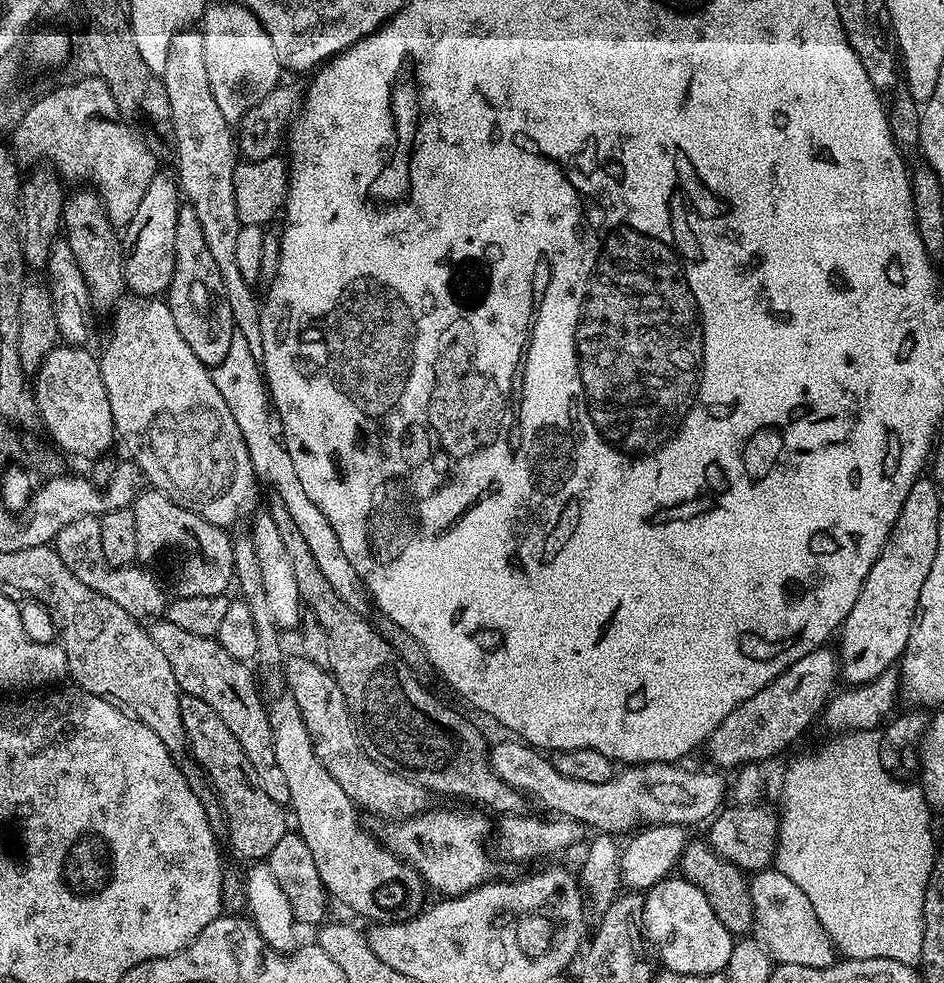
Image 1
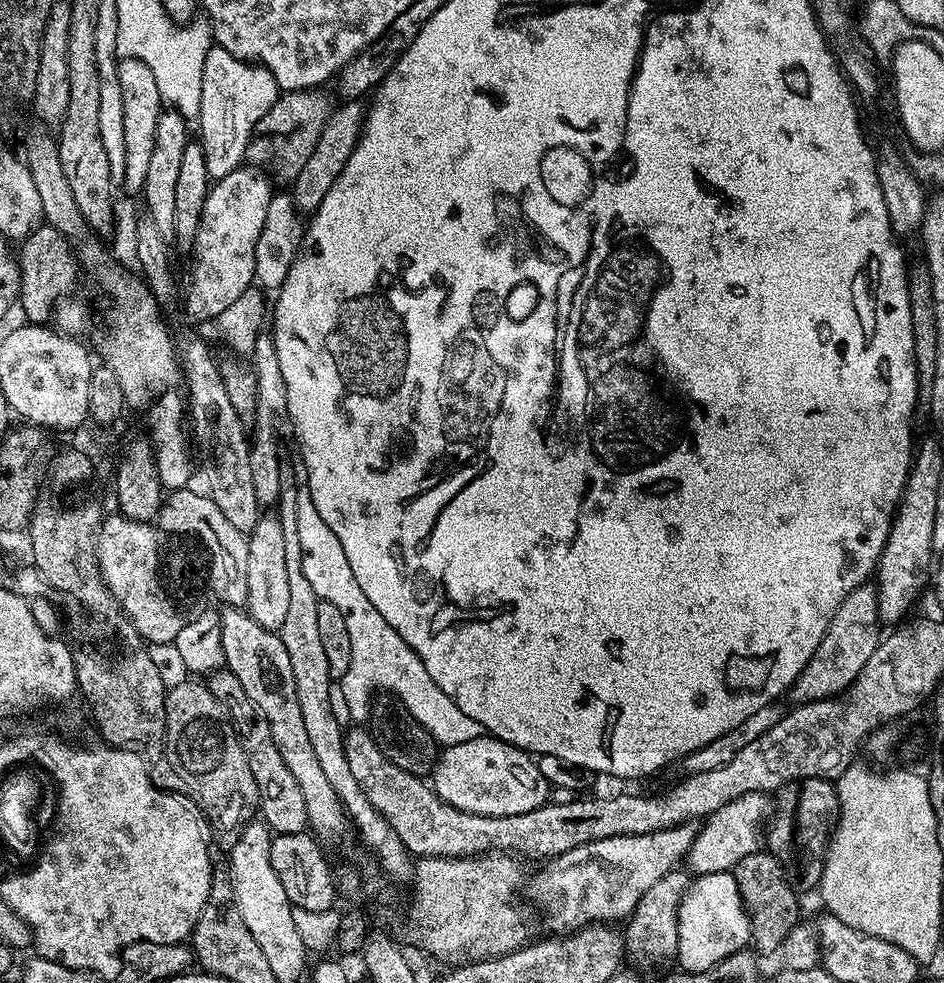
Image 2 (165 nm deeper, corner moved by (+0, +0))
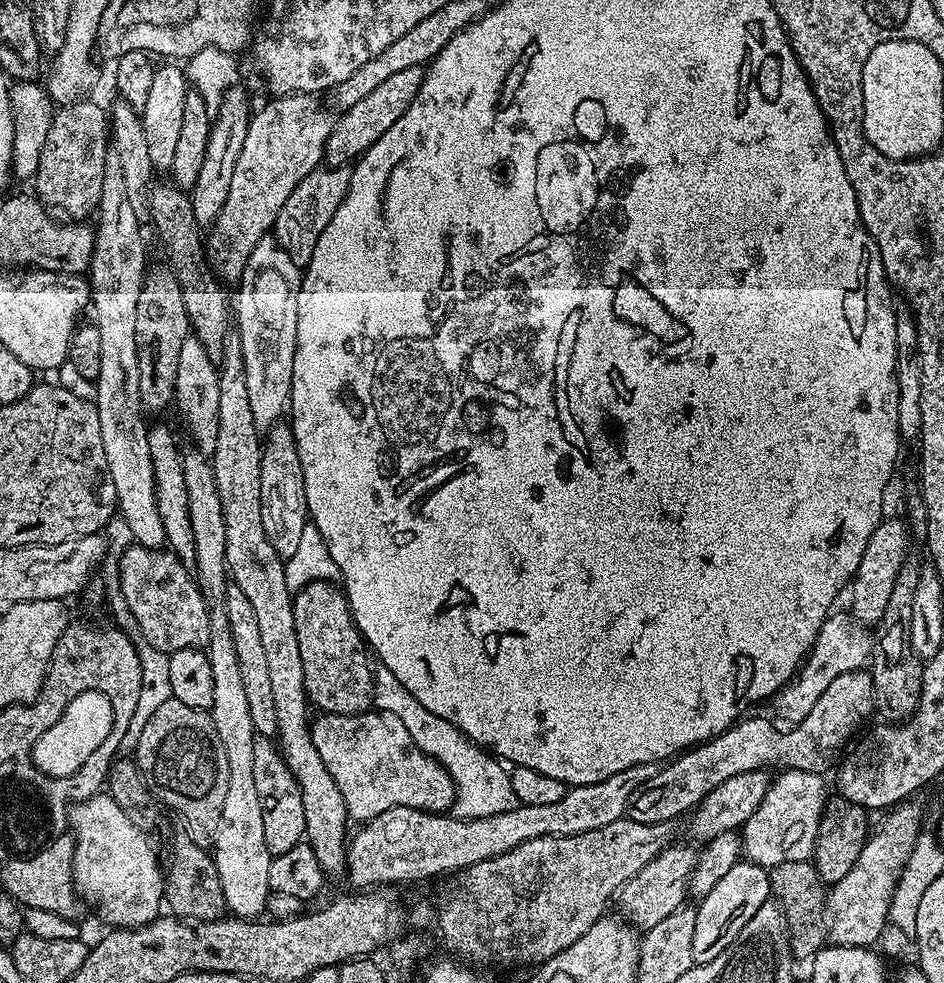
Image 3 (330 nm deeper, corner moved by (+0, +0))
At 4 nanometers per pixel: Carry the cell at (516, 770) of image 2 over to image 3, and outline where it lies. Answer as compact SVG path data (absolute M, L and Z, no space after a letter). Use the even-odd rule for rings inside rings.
M369 710L359 712L356 716L334 716L320 714L311 721L314 750L318 750L323 765L334 778L335 785L342 792L349 817L356 822L367 822L378 818L385 810L394 806L420 808L423 812L444 814L453 807L456 799L456 787L448 771L434 758L430 758L410 738L410 730L402 726L397 716L389 712Z

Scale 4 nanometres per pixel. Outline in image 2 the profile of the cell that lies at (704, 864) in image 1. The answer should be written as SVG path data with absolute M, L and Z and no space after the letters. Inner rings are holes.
M767 850L746 854L742 862L733 866L731 874L738 882L738 894L748 911L748 921L752 923L752 940L757 953L775 953L784 943L786 934L801 923L800 900L797 889L792 887L788 875L780 864L780 859Z

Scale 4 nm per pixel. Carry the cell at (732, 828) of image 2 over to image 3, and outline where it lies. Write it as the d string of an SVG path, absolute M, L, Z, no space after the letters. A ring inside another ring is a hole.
M793 768L781 771L780 777L773 779L766 790L766 798L750 814L742 829L742 856L749 864L757 864L769 870L777 868L782 862L811 861L816 851L816 839L818 838L818 826L824 813L824 805L829 799L830 793L824 785L825 777L819 772L807 772L806 770L794 770Z

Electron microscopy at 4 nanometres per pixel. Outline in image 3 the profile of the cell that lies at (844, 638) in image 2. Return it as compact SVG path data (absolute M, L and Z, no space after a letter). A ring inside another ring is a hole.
M881 519L874 534L870 534L870 542L866 542L866 554L862 554L862 562L858 562L858 570L850 585L850 615L857 624L879 625L886 610L886 602L890 602L890 593L894 591L894 580L898 578L898 570L902 570L905 560L909 559L908 540L910 541L910 529L903 519Z

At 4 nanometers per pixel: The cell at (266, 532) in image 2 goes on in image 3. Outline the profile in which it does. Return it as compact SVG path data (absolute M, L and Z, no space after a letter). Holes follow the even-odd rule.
M277 422L267 429L262 440L262 527L277 555L287 558L298 547L298 541L302 538L302 526L309 523L302 462L298 458L292 425Z

